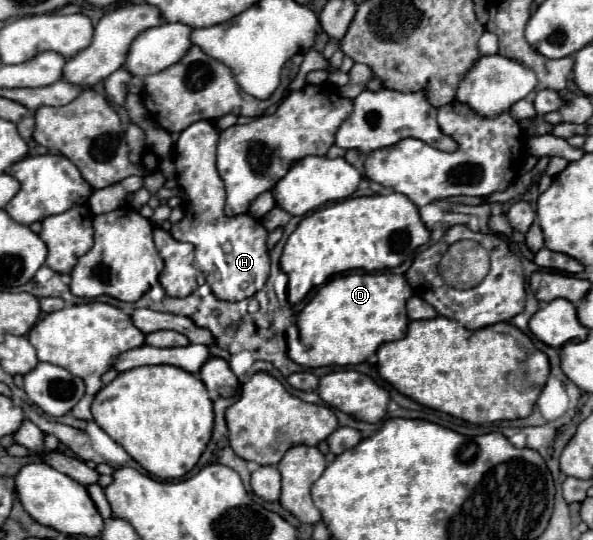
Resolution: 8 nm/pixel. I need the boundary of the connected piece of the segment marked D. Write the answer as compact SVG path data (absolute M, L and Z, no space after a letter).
M353 273L327 281L299 313L297 339L289 341L289 355L303 367L359 365L383 343L407 335L405 303L413 295L405 275L395 273Z

